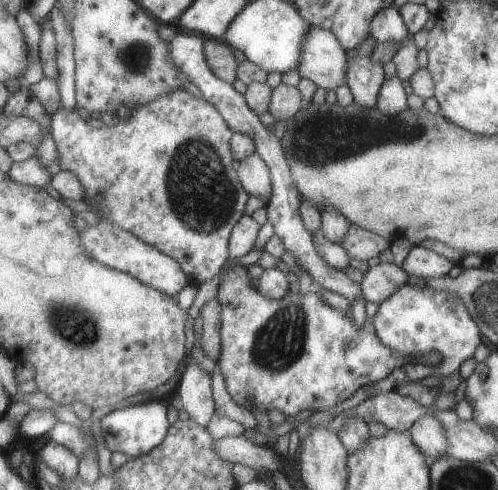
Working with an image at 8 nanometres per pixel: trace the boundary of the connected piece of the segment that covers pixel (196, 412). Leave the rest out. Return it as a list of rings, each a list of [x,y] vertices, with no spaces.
[[[188,362],[176,387],[176,394],[180,395],[188,418],[205,428],[216,411],[211,373],[199,363]]]

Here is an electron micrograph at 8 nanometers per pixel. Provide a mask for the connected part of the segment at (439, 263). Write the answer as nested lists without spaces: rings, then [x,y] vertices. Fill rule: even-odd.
[[[420,244],[411,247],[401,267],[408,273],[408,278],[414,275],[427,281],[430,278],[448,275],[454,266],[455,264],[448,258],[444,258]]]

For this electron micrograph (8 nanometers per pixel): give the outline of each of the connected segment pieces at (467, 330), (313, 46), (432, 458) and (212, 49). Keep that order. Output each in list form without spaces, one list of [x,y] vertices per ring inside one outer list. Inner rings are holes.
[[[409,283],[400,286],[378,306],[373,326],[384,346],[406,358],[404,372],[412,382],[430,376],[458,373],[462,363],[474,356],[476,348],[482,342],[478,324],[456,294],[436,292],[428,286],[418,288]],[[431,352],[439,354],[441,361],[438,365],[427,366],[416,361],[418,356],[427,356]]]
[[[309,26],[298,68],[301,78],[311,80],[317,88],[322,87],[327,92],[336,91],[338,87],[347,84],[349,64],[346,54],[332,32]]]
[[[429,414],[424,415],[412,428],[408,430],[412,442],[416,444],[418,450],[426,457],[426,464],[429,467],[440,458],[447,456],[448,438],[442,422],[435,420]]]
[[[211,37],[204,42],[204,55],[212,73],[222,81],[233,84],[237,80],[237,67],[232,48],[225,42]]]

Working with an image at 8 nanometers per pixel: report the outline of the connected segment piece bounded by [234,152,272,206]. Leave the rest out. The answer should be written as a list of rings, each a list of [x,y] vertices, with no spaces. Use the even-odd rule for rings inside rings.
[[[254,152],[234,164],[242,187],[248,195],[261,197],[265,206],[269,202],[272,184],[268,166],[265,161]]]

